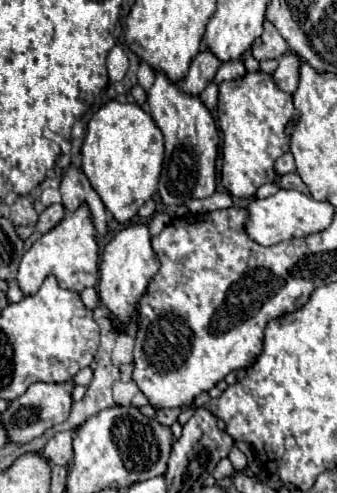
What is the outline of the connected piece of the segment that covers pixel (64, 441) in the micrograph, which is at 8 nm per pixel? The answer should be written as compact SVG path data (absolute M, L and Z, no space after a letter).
M71 430L57 432L55 436L49 438L49 442L41 450L41 454L47 456L51 460L51 464L67 466L67 462L73 458L73 446L71 446L71 442L73 442L73 432Z

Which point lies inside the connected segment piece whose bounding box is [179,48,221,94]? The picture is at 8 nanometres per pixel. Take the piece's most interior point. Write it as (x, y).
(202, 71)

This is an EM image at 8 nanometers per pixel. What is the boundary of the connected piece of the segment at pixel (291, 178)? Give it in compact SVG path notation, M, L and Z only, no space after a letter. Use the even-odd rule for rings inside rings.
M295 172L279 176L279 180L277 180L275 184L277 184L279 188L293 188L293 190L299 190L299 192L303 192L303 194L309 196L309 188L303 184L303 180L301 180Z

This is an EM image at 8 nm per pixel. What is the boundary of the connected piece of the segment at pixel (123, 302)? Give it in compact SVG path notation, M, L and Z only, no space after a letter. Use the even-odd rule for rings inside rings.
M133 222L123 228L103 250L101 256L101 280L99 280L99 298L105 308L117 318L117 324L123 326L133 314L137 300L145 292L149 280L157 274L159 260L151 246L149 226L145 222Z

